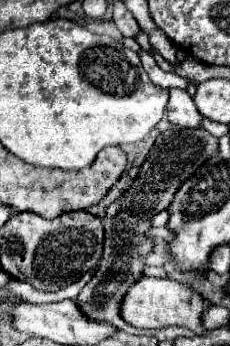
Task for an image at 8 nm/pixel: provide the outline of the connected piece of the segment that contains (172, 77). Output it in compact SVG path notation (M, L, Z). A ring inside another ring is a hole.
M144 49L140 51L140 61L142 61L146 73L150 75L150 81L154 81L158 87L188 87L188 81L186 81L184 77L180 77L180 75L176 75L176 73L166 73L166 71L162 71L162 69L156 65L154 57L152 57L148 51L144 51Z

